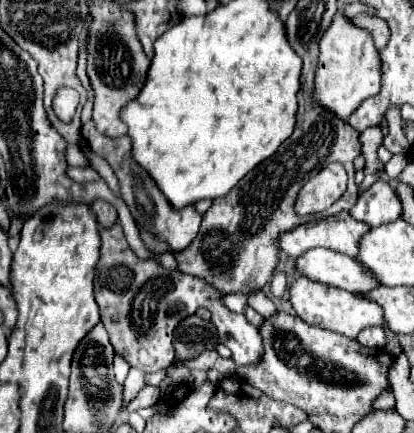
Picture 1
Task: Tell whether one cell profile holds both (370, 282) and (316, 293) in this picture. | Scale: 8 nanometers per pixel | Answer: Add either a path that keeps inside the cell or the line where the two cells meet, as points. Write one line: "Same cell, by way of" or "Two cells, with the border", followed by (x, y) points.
Two cells, with the border (302, 275), (315, 282), (330, 284), (335, 286), (335, 288), (342, 288), (349, 292), (362, 294)

